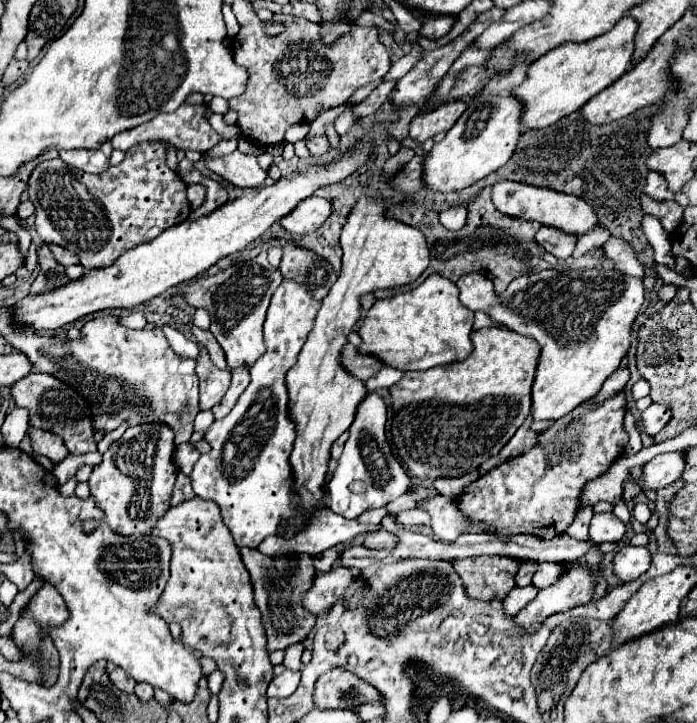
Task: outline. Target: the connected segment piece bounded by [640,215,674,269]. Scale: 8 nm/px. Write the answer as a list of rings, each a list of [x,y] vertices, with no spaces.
[[[644,215],[640,227],[642,227],[648,243],[656,247],[656,263],[662,263],[662,265],[668,265],[670,269],[674,269],[674,257],[668,255],[668,253],[670,253],[668,233],[666,233],[664,227],[660,225],[660,219],[658,219],[658,217],[648,217],[648,215]]]

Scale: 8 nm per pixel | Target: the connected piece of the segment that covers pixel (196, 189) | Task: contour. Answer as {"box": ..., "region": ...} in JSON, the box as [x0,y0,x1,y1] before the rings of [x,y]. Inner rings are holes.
{"box":[188,185,206,209],"region":[[[188,185],[188,201],[192,209],[198,209],[204,203],[206,189],[202,185]]]}

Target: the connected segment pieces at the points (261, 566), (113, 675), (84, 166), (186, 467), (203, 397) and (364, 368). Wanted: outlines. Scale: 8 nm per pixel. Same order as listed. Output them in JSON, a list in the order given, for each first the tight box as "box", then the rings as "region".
[{"box":[240,549,316,651],"region":[[[240,549],[242,561],[252,577],[252,587],[254,587],[254,601],[258,605],[258,609],[262,611],[262,623],[268,635],[268,651],[274,649],[286,649],[288,645],[296,643],[296,641],[304,641],[306,635],[312,631],[316,617],[310,615],[304,607],[302,607],[302,593],[310,587],[312,579],[314,579],[314,559],[306,553],[298,553],[296,557],[296,573],[292,573],[292,577],[280,577],[280,573],[276,573],[276,559],[270,555],[260,553],[258,549]]]},{"box":[110,667,136,693],"region":[[[116,667],[114,671],[110,671],[110,681],[112,681],[118,689],[122,689],[122,691],[126,691],[126,693],[134,693],[136,681],[134,681],[124,669]]]},{"box":[60,143,112,173],"region":[[[104,143],[98,149],[74,149],[74,151],[60,151],[60,159],[70,167],[76,167],[86,173],[104,173],[110,167],[110,153],[112,145]]]},{"box":[174,443,200,475],"region":[[[184,443],[184,445],[176,447],[174,463],[176,463],[178,471],[190,475],[192,469],[194,469],[194,463],[198,461],[198,457],[200,457],[200,453],[196,453],[196,447],[192,443]]]},{"box":[196,343,230,409],"region":[[[196,343],[200,349],[200,355],[196,359],[196,373],[200,379],[200,409],[212,409],[228,391],[230,385],[230,371],[224,369],[216,369],[216,365],[212,365],[208,351],[204,351],[204,347],[200,343]]]},{"box":[342,345,386,381],"region":[[[346,345],[342,351],[342,363],[344,367],[358,379],[368,381],[372,375],[376,375],[382,367],[386,367],[384,363],[380,363],[378,359],[374,359],[372,355],[362,355],[356,351],[354,345]]]}]

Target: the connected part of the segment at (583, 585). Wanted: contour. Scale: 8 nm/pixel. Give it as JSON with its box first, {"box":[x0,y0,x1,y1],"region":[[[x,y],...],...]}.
{"box":[516,567,592,631],"region":[[[588,567],[570,569],[554,585],[542,589],[534,601],[530,601],[518,615],[516,623],[526,631],[536,631],[540,623],[552,615],[566,611],[574,605],[588,603],[592,599],[592,577],[588,577]]]}

